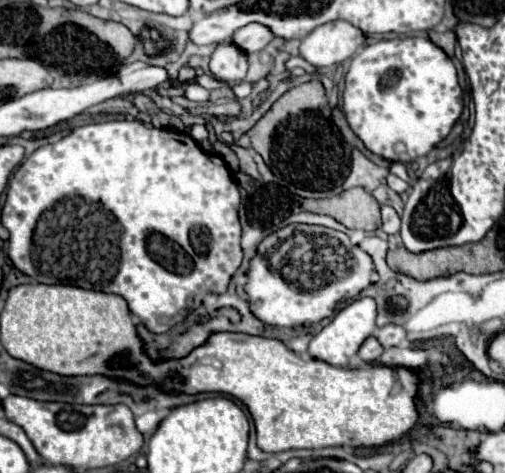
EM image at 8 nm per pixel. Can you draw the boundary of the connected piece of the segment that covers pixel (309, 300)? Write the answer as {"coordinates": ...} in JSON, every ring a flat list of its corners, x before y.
{"coordinates":[[288,225,276,233,264,237,258,245,258,253,250,261,246,293,252,313,274,327,294,327,296,323,318,323,332,317,340,303,356,299,372,283,374,265,358,245,350,243,346,233,318,227,318,225]]}

